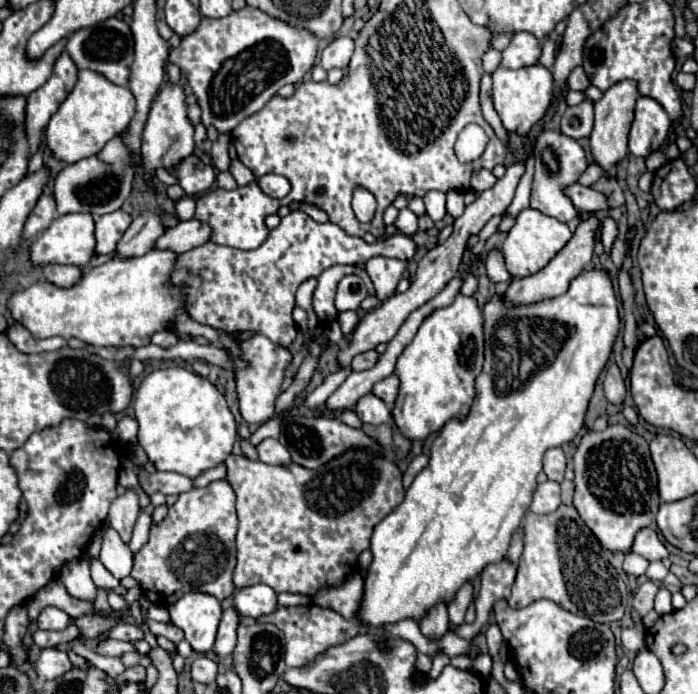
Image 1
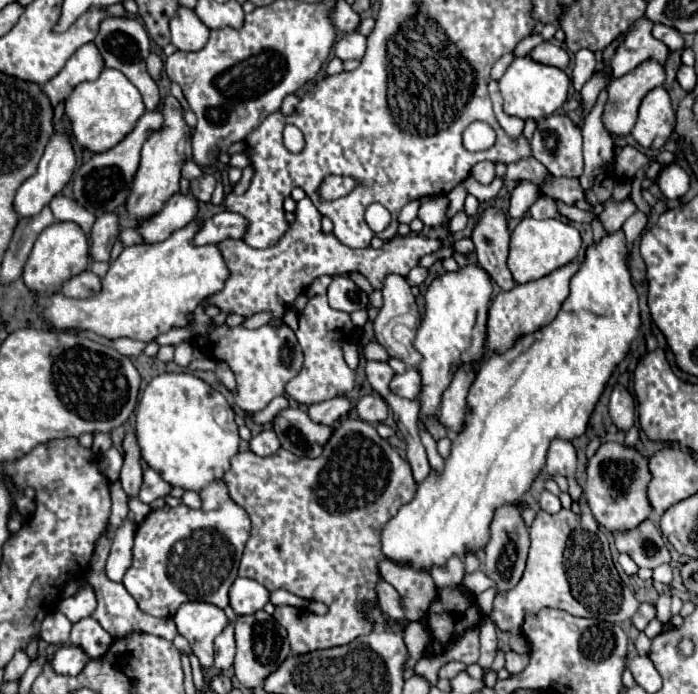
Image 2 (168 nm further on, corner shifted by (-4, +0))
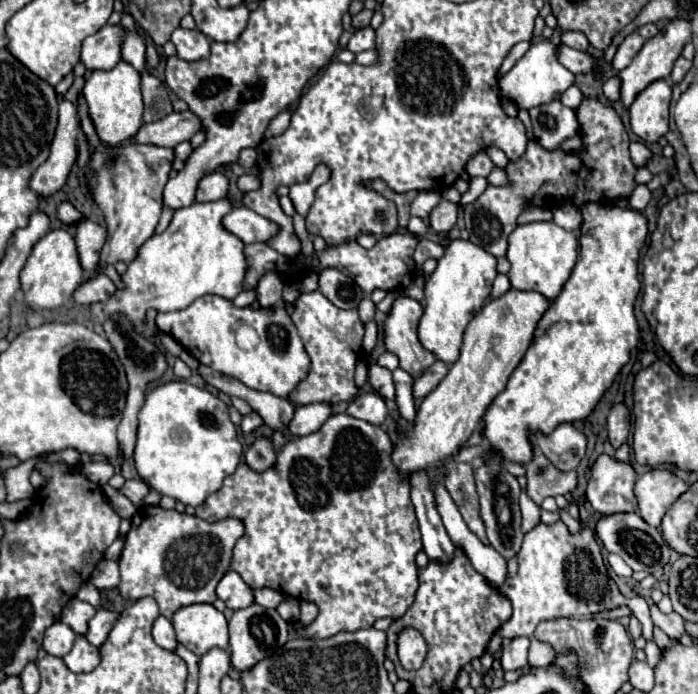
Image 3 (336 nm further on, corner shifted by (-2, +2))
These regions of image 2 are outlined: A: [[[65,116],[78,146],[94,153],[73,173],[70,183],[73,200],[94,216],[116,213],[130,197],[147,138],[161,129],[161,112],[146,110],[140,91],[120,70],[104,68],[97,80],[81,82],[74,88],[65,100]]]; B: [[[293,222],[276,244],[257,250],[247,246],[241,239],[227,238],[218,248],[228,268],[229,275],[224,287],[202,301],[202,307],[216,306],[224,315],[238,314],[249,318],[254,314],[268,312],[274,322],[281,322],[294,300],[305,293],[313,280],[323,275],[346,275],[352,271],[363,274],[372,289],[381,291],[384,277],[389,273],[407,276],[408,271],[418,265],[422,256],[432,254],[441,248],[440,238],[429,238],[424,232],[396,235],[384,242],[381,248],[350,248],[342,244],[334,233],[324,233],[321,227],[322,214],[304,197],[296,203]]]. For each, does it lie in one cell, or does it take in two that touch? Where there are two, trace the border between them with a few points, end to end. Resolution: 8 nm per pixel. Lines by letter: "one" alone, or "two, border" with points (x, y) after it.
A: two, border (147, 111), (135, 122), (121, 140), (104, 151), (94, 153)
B: one

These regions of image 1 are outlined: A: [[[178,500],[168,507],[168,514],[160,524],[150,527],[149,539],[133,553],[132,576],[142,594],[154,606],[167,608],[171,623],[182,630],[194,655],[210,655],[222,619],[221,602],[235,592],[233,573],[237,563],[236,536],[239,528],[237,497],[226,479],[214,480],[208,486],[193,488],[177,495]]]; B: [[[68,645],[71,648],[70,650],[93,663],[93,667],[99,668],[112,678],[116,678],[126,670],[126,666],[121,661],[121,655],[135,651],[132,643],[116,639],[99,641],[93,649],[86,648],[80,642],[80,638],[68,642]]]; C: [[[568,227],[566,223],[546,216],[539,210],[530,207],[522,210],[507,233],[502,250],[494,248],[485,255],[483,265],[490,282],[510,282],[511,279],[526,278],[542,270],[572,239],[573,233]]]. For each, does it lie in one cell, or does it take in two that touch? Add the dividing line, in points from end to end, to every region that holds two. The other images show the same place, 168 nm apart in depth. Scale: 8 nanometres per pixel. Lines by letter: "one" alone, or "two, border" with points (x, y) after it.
A: two, border (220, 602), (208, 593), (189, 592), (184, 593), (167, 608)
B: two, border (92, 649), (102, 655), (120, 657)
C: two, border (501, 250), (505, 268), (512, 278)

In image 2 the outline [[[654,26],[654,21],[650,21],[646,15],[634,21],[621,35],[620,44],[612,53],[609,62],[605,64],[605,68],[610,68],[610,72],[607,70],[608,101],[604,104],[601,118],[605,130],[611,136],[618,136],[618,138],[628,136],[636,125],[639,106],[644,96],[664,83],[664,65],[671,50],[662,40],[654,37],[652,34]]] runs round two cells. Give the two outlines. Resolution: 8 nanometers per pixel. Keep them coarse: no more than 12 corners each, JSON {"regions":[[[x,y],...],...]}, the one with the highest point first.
{"regions":[[[645,15],[626,29],[605,64],[621,78],[648,60],[664,67],[671,50]],[[648,60],[608,78],[601,118],[611,136],[632,132],[642,99],[663,85],[664,69]]]}

